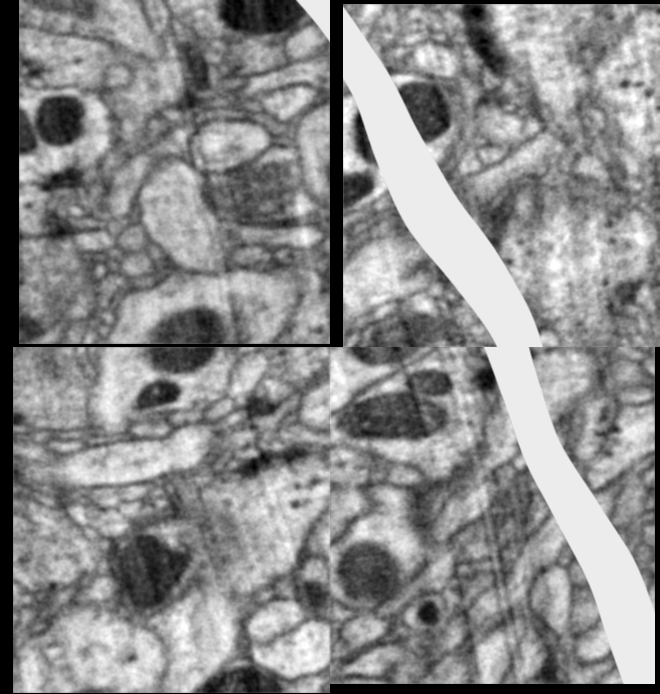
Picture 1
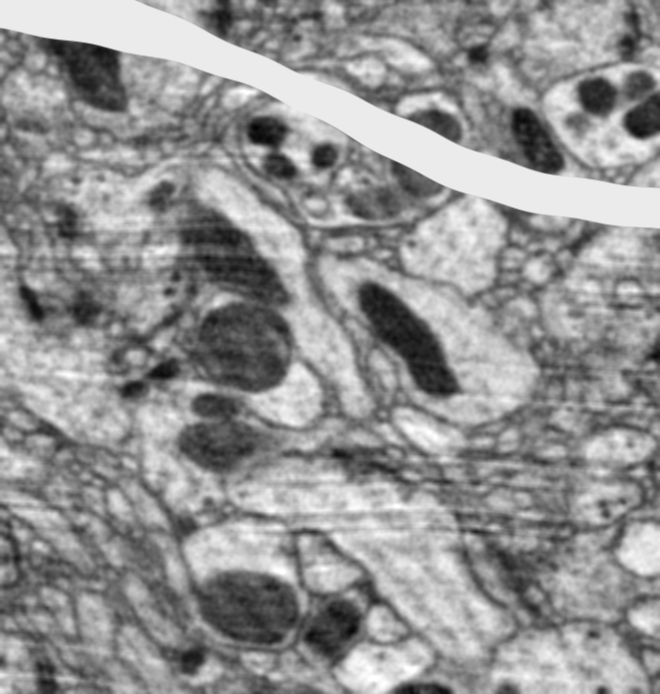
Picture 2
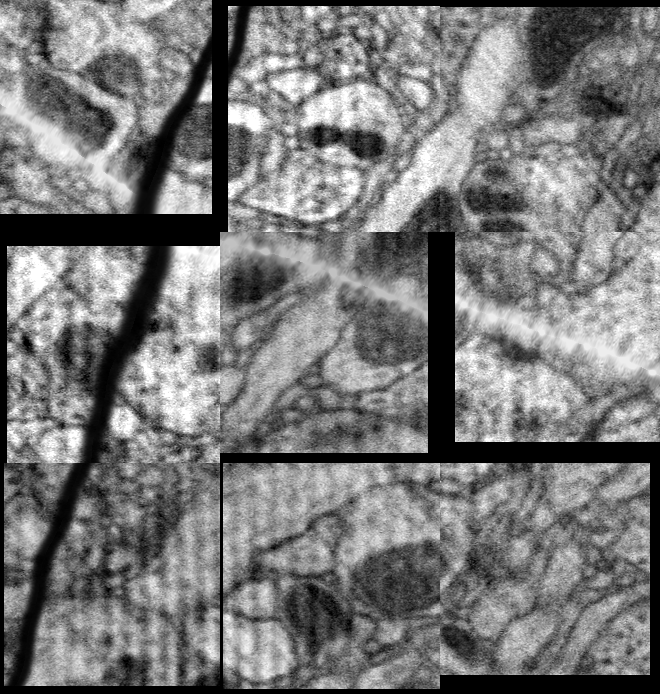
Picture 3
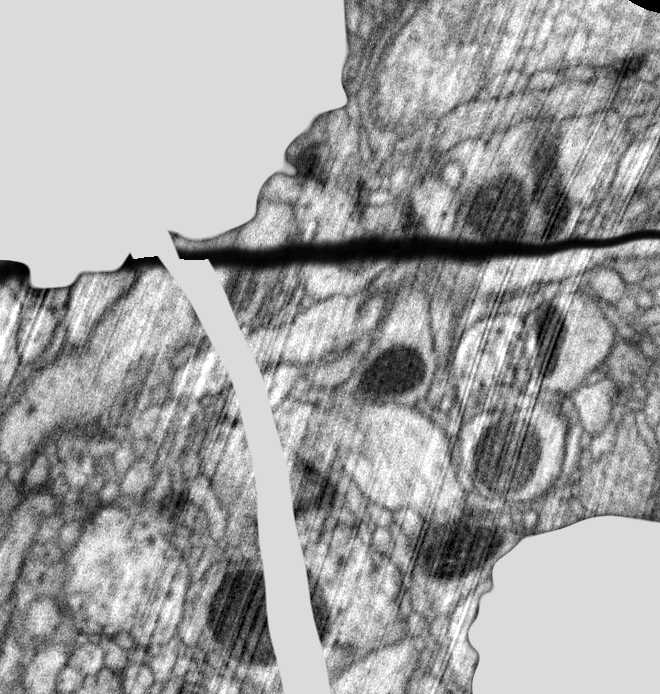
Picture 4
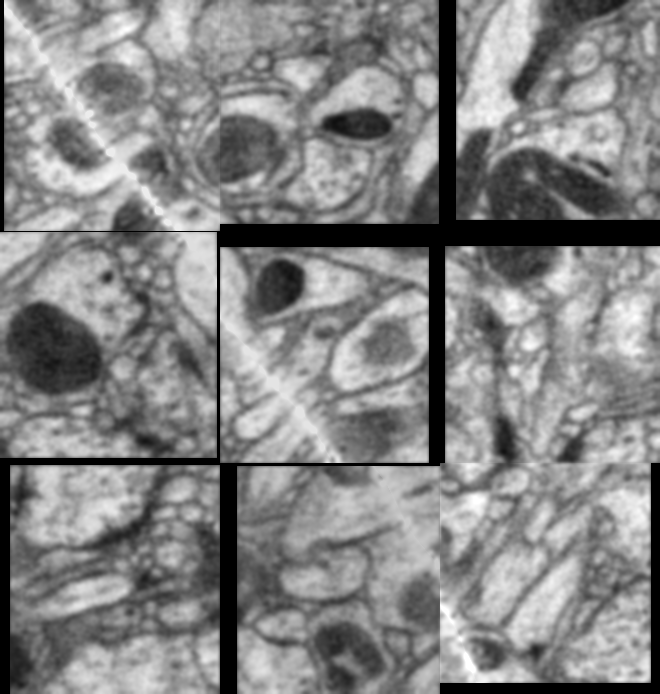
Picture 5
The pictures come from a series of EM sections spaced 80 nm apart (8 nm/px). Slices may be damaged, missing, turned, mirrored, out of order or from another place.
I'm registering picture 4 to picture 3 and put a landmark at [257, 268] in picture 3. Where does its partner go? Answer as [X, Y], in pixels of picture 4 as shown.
[389, 385]

